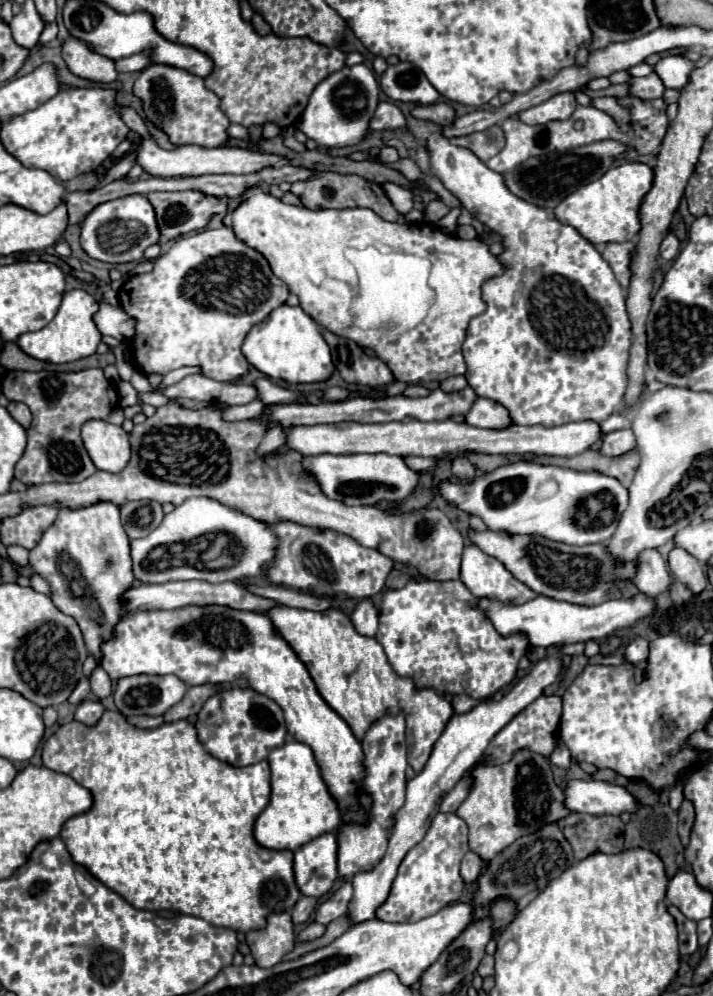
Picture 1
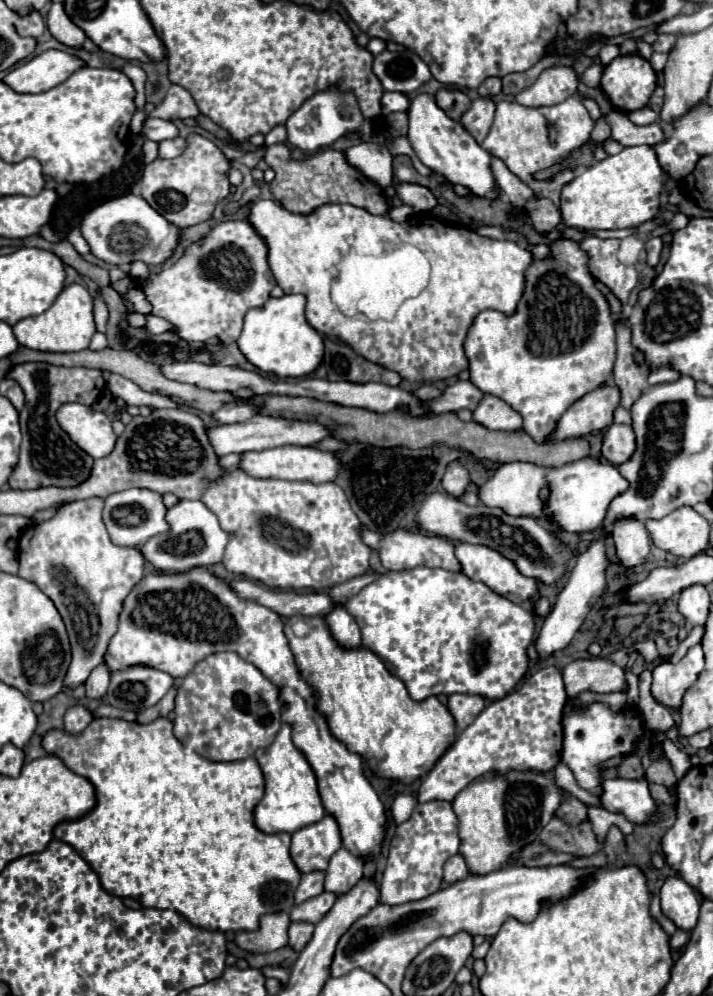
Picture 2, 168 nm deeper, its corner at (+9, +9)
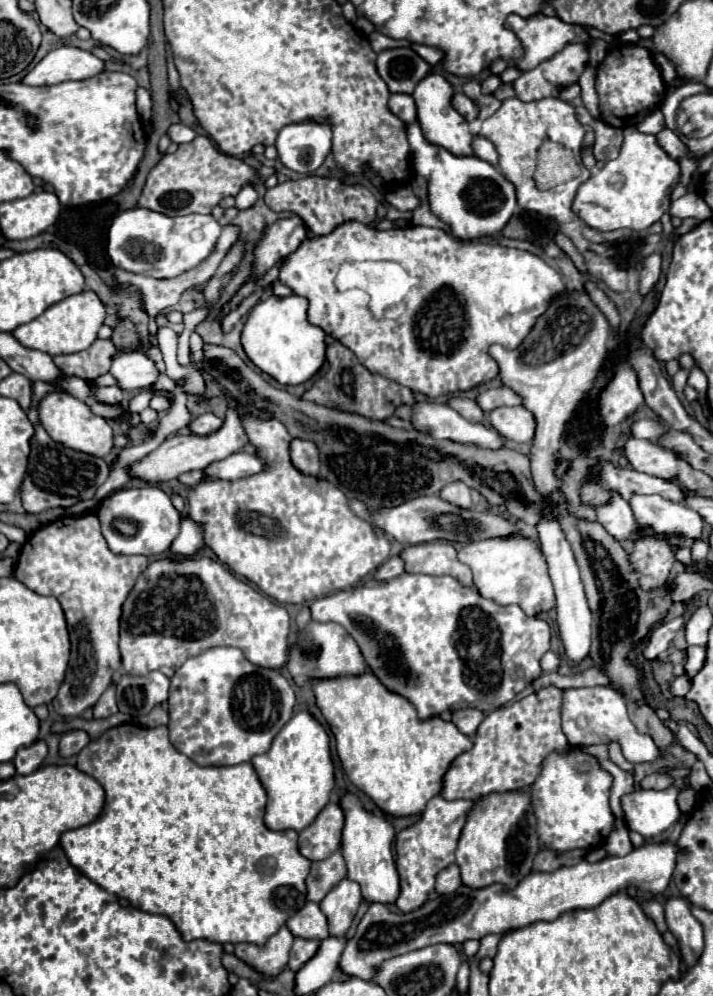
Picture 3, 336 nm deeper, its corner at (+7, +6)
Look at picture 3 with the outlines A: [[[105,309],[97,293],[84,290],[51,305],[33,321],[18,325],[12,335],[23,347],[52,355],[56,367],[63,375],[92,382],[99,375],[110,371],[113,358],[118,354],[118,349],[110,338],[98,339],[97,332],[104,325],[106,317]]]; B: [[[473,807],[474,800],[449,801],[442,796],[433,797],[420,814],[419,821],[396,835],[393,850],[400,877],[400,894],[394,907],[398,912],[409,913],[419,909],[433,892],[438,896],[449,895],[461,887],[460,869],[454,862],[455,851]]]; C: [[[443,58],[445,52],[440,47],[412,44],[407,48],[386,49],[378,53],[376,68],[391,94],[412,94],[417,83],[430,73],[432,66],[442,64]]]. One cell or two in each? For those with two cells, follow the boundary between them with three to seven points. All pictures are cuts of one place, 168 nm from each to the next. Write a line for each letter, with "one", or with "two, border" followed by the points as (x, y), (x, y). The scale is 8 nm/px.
A: two, border (97, 339), (82, 350), (52, 356)
B: two, border (454, 862), (449, 863), (435, 876), (434, 891)
C: two, border (410, 48), (421, 56), (431, 66)

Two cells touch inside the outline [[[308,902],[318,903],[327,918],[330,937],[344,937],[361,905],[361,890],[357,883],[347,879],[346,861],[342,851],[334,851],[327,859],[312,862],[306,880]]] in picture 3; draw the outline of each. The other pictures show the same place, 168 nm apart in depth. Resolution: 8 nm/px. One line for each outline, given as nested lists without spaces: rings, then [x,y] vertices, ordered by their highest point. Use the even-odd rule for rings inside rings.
[[[334,851],[327,859],[312,862],[306,880],[308,902],[320,903],[337,884],[347,878],[342,851]]]
[[[350,879],[341,880],[318,904],[327,918],[330,937],[344,937],[361,905],[361,890]]]

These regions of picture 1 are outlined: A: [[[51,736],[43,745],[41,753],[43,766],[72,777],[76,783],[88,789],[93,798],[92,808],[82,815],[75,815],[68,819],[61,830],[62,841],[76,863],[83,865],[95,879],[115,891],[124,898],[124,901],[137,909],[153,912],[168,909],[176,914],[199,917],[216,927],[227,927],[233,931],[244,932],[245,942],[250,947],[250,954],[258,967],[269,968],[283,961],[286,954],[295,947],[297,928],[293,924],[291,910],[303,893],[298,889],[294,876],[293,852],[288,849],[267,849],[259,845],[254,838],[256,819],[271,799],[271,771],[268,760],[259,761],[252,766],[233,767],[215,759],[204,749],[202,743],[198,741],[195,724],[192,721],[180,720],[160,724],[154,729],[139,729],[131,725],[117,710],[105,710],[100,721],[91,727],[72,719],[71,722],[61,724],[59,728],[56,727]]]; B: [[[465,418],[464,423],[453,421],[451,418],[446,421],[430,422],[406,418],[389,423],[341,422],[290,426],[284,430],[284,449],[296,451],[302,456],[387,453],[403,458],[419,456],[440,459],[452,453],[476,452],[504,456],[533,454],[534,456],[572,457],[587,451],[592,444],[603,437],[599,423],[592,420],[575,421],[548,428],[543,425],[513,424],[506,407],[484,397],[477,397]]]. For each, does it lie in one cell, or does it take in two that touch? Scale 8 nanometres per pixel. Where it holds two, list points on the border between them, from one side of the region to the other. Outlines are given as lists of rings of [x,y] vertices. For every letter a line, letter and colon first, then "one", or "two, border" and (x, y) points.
A: two, border (290, 912), (273, 912), (266, 919), (266, 923), (262, 928), (249, 930), (245, 933)
B: two, border (465, 422), (483, 428), (505, 428), (512, 424)

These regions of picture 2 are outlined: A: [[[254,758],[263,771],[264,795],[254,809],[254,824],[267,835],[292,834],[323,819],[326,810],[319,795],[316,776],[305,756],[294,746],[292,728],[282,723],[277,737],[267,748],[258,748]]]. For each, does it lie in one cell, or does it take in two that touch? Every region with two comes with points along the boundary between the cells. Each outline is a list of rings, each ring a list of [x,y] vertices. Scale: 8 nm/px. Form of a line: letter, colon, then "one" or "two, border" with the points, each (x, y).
A: one

